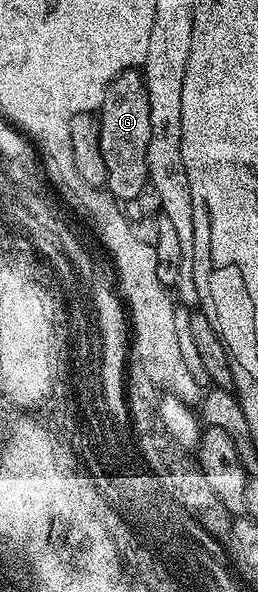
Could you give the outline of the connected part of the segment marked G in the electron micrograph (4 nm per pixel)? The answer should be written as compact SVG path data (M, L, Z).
M139 70L118 73L104 91L104 100L98 112L100 144L106 161L108 192L116 200L136 199L149 186L146 165L146 145L150 145L150 97L146 93L146 81Z

